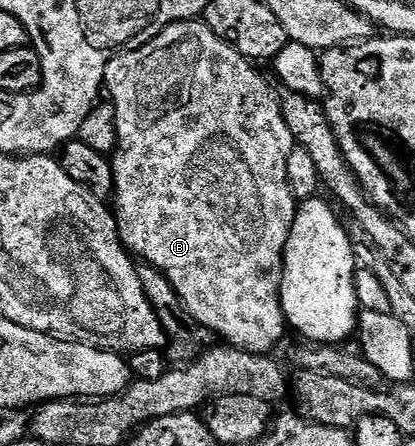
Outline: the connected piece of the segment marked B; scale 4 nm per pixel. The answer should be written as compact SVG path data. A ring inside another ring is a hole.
M200 19L181 20L178 24L172 24L162 30L160 34L151 42L147 42L141 48L136 48L130 52L118 52L114 60L107 66L105 71L105 84L111 88L114 95L112 100L115 110L117 111L117 148L111 153L111 163L113 165L113 190L115 193L115 201L117 200L117 208L115 204L115 223L117 232L121 236L121 245L125 247L126 252L132 254L138 261L150 264L152 267L158 268L162 274L171 282L175 293L182 300L183 306L198 320L203 326L210 329L214 337L221 336L226 345L242 348L244 352L259 352L262 354L272 353L273 347L284 338L287 333L287 325L285 323L285 315L281 309L281 275L285 269L285 247L287 246L287 238L289 231L293 225L293 219L299 207L299 201L294 196L289 179L287 178L287 157L290 156L291 150L295 147L293 143L293 135L291 130L287 130L287 122L283 120L283 110L281 109L281 96L278 93L273 93L273 88L256 72L254 61L248 60L243 54L239 54L226 40L221 40L209 29Z

